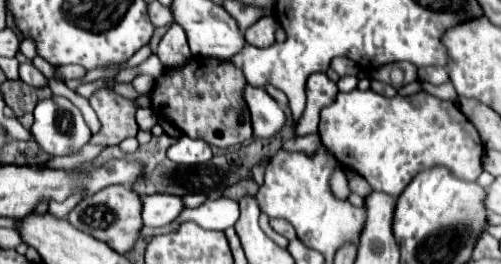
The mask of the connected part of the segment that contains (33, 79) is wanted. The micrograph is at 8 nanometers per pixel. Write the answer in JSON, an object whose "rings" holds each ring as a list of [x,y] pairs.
{"rings":[[[32,62],[20,64],[20,80],[26,82],[26,84],[30,84],[30,86],[44,86],[48,82],[44,78],[44,74]]]}

